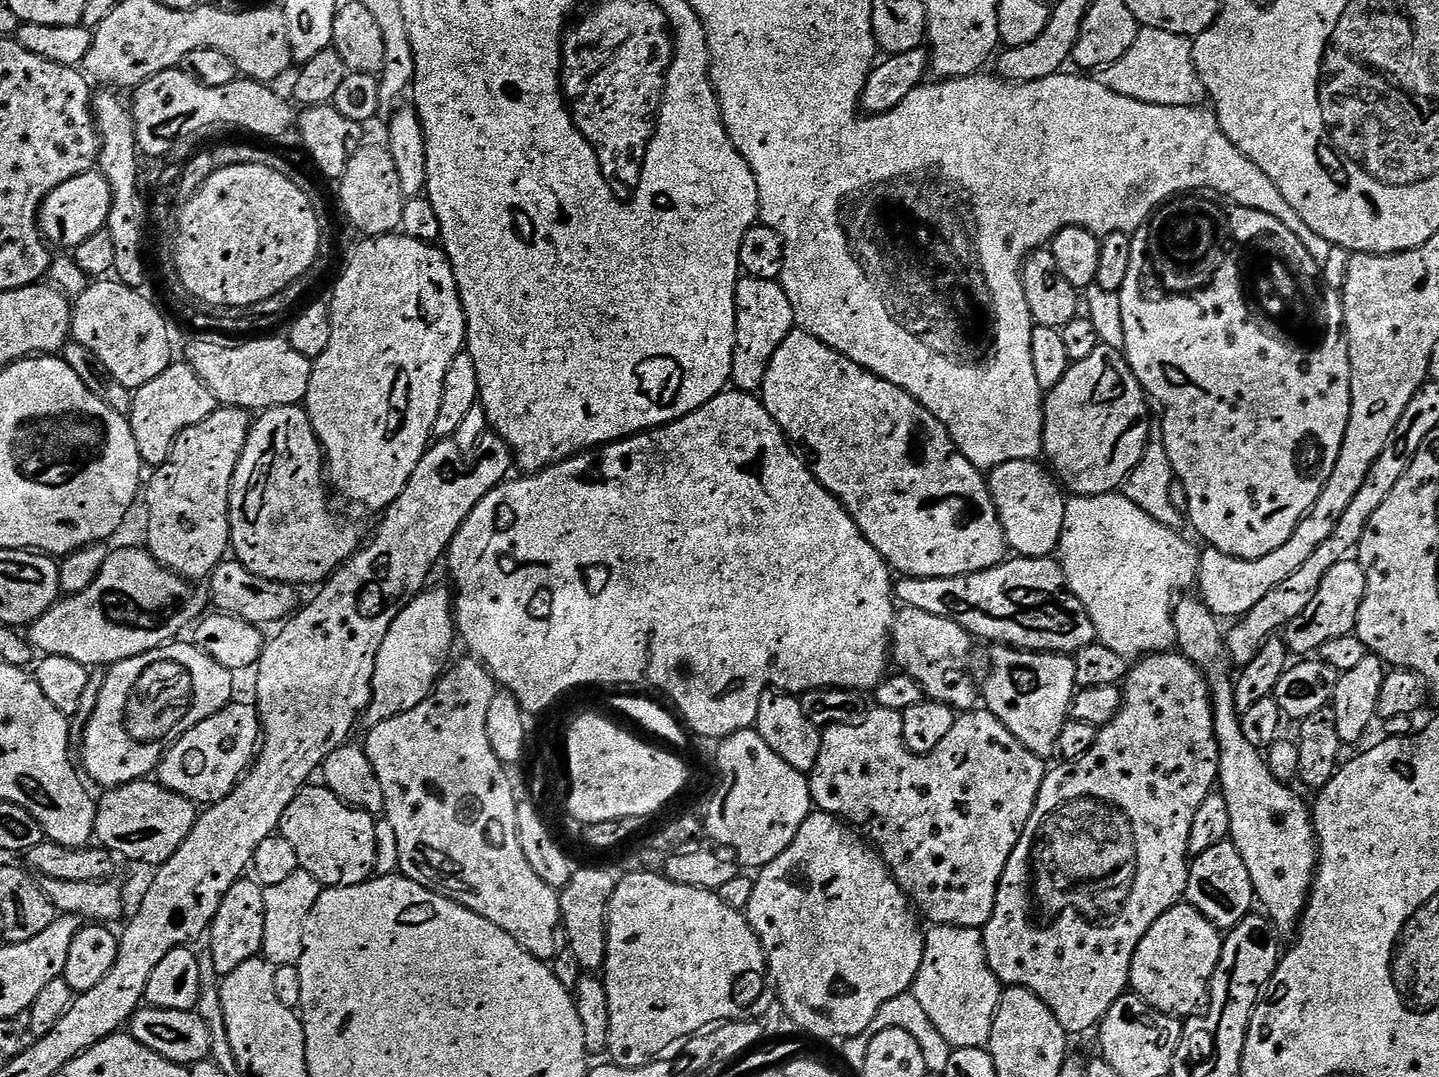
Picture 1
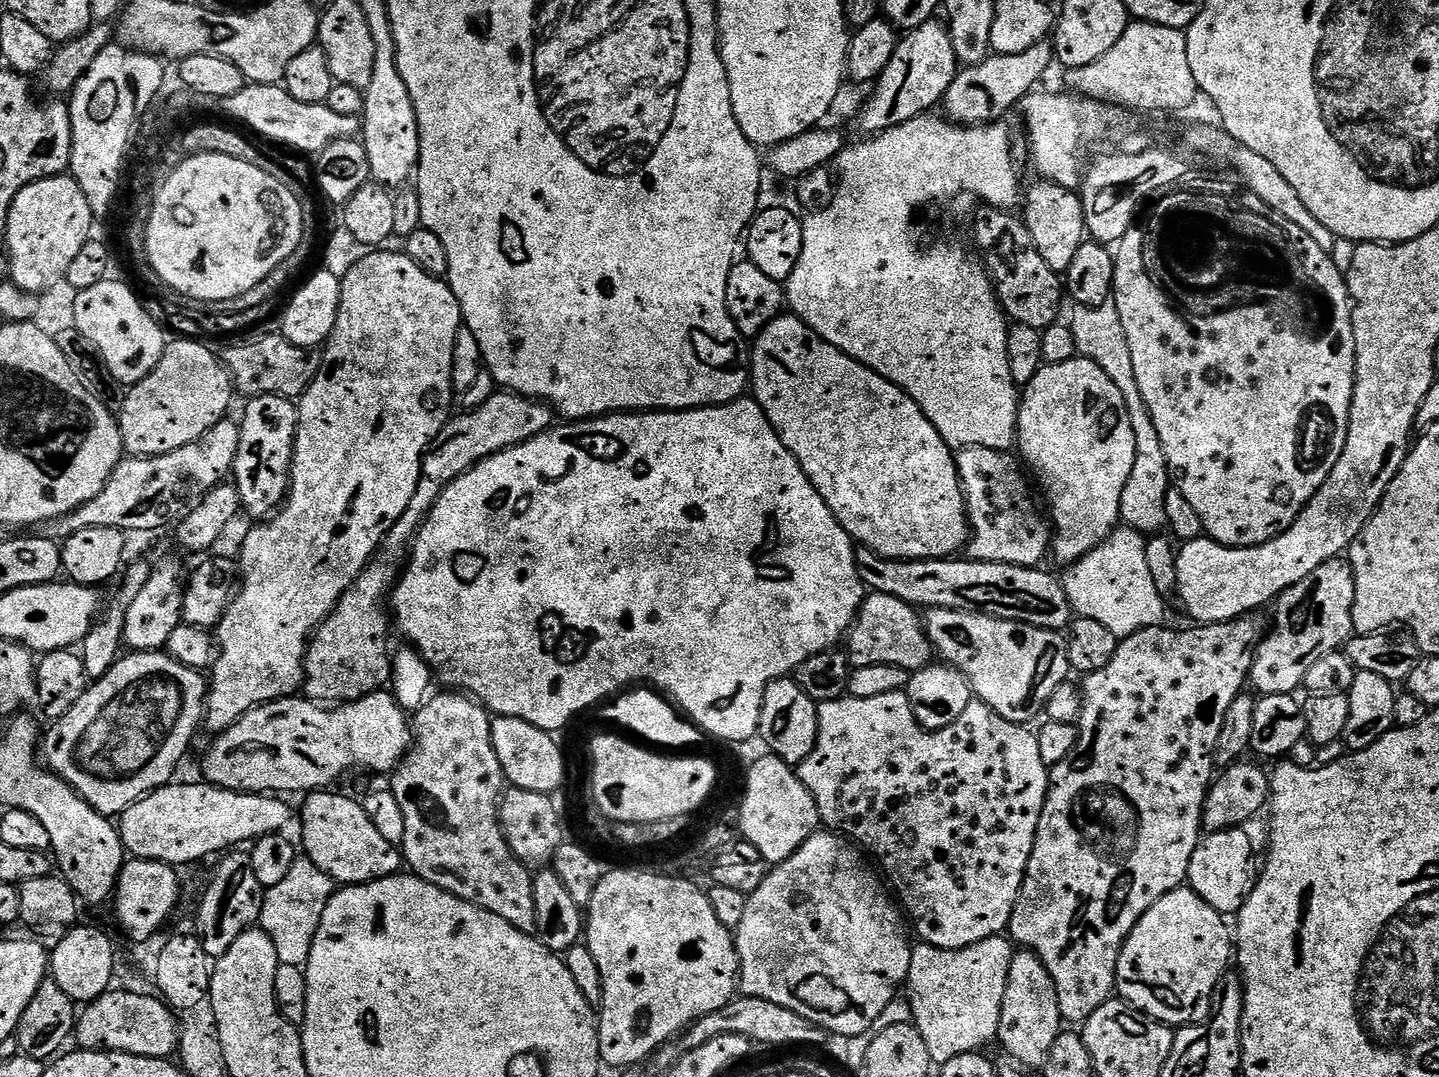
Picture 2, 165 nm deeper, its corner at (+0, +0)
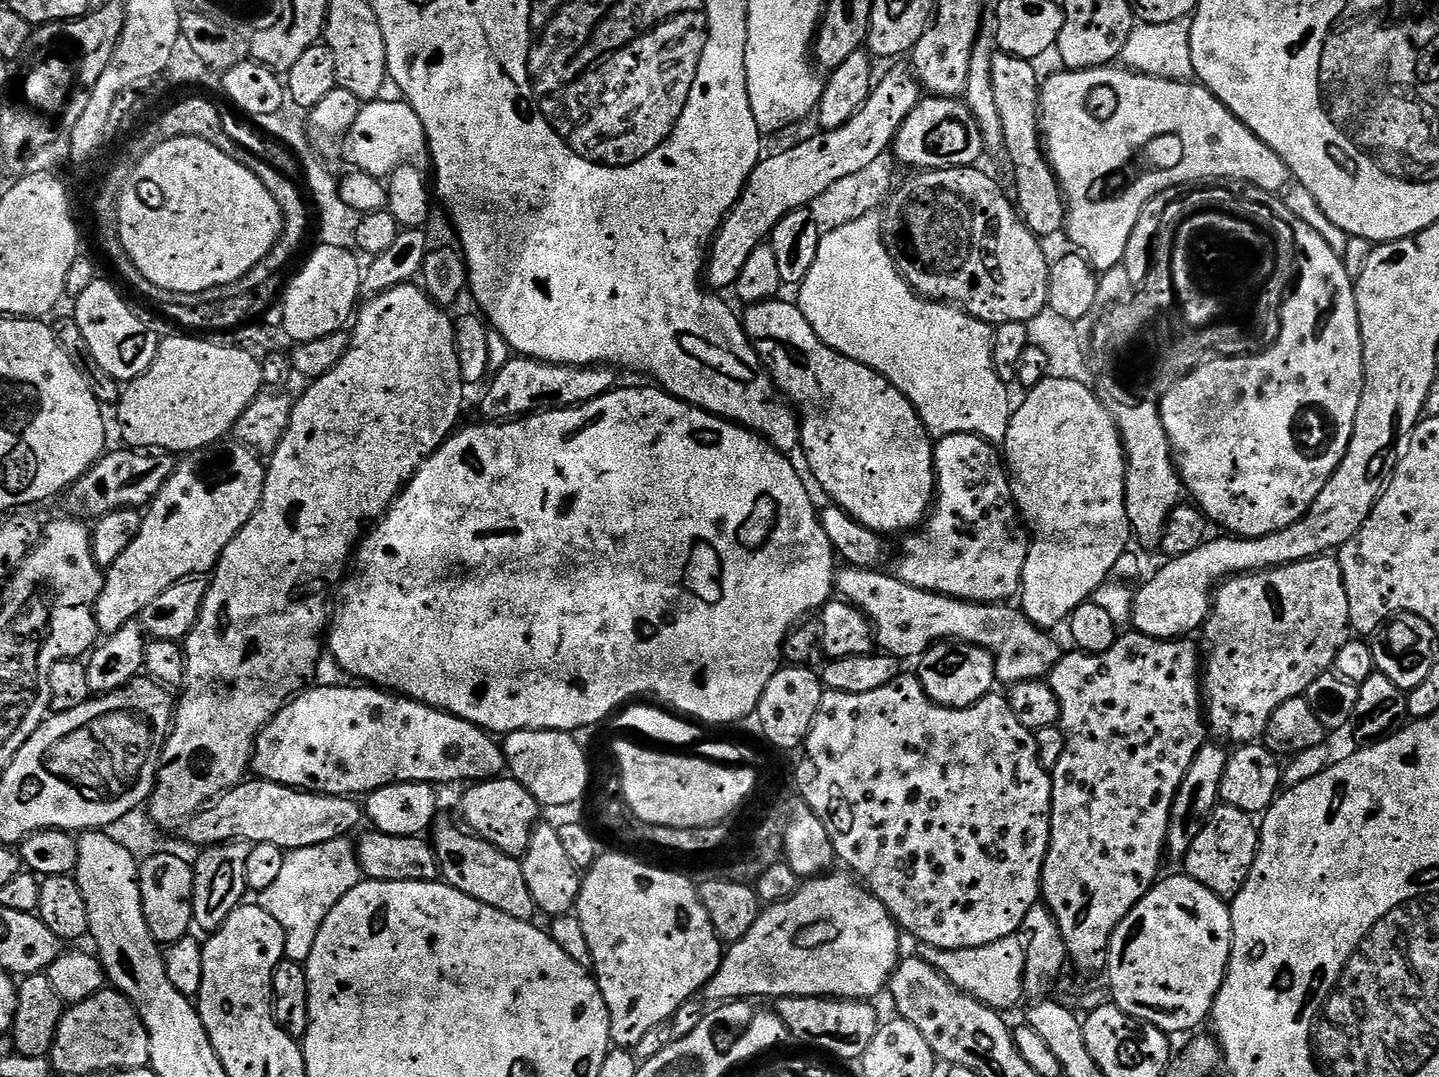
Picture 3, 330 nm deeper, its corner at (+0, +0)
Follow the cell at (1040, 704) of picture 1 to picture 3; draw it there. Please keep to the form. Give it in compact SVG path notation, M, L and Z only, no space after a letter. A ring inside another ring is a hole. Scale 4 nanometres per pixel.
M844 566L839 569L835 591L848 603L858 610L862 610L862 614L866 614L866 618L872 623L875 643L888 655L897 658L905 658L904 656L919 658L924 655L926 649L931 648L933 644L939 641L964 640L967 644L977 644L979 648L985 648L996 659L997 681L1001 685L1011 686L1021 684L1027 680L1039 680L1047 677L1062 655L1062 648L1059 648L1048 637L1051 635L1045 629L1031 624L1019 607L1008 608L1012 606L1004 602L999 604L974 604L956 600L953 596L941 596L938 592L927 592L921 588L903 584L899 575L887 576L884 570L854 568L851 566Z

